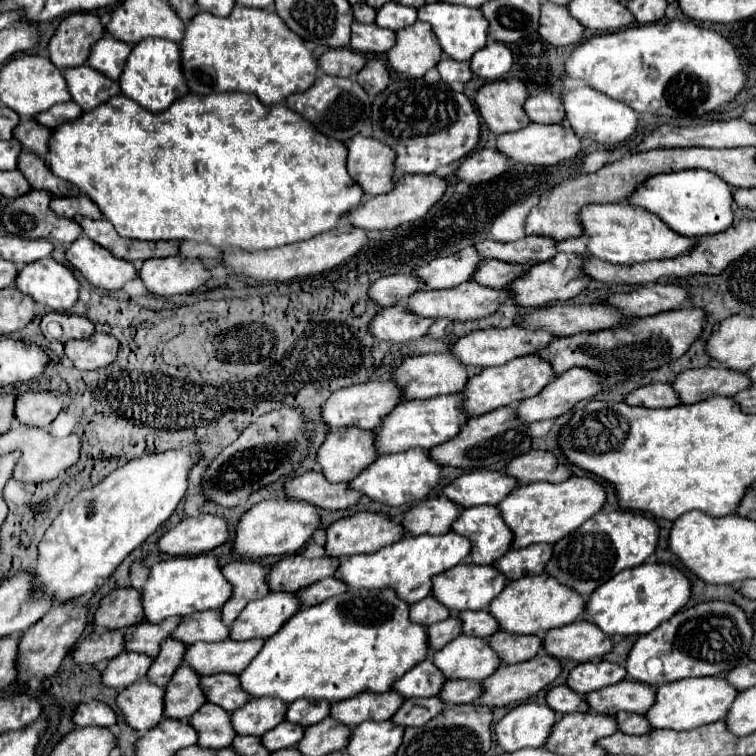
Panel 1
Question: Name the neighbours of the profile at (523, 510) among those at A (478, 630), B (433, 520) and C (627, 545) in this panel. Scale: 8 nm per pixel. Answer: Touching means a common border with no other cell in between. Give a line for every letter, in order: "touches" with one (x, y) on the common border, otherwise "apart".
A: apart
B: apart
C: touches (579, 526)

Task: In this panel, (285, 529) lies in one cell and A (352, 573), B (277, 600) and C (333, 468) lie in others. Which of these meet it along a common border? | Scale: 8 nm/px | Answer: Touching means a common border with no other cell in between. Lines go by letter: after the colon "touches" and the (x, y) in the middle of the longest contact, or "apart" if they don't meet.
A: apart
B: apart
C: apart

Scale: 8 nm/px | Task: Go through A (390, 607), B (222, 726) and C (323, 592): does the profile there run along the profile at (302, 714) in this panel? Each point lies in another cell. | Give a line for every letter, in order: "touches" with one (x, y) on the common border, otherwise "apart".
A: touches (310, 699)
B: apart
C: apart

